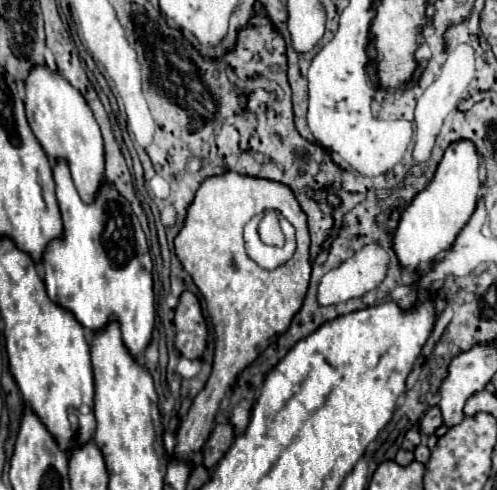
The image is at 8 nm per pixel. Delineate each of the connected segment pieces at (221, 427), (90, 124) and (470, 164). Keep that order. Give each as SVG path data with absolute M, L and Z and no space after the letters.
M218 424L212 430L212 434L204 446L204 452L202 452L204 466L214 468L220 462L220 458L226 454L226 450L232 446L232 442L234 442L232 424Z
M32 66L26 82L26 116L30 128L38 142L42 144L44 152L52 160L66 158L70 164L72 180L80 192L80 196L90 202L104 172L104 146L98 122L86 104L84 96L74 88L64 76L52 72L48 66Z
M468 140L452 144L444 152L444 158L438 164L432 182L404 210L398 230L394 234L394 250L404 268L416 270L422 264L432 262L438 252L448 248L456 240L458 232L466 226L476 210L476 196L480 190L478 160L480 158L474 144L470 144Z

